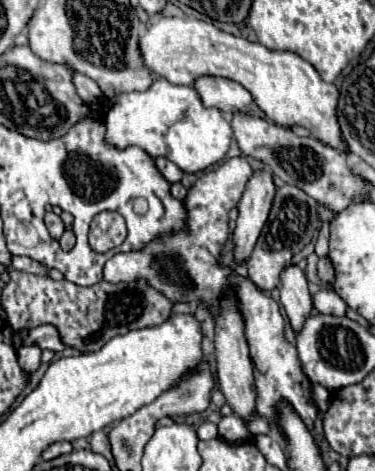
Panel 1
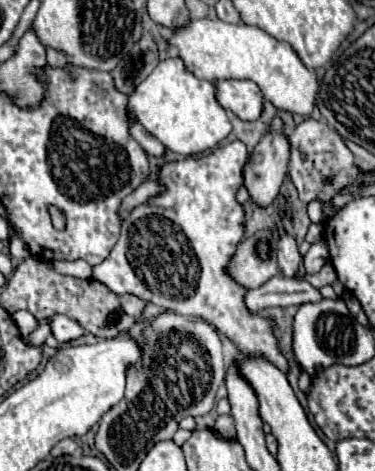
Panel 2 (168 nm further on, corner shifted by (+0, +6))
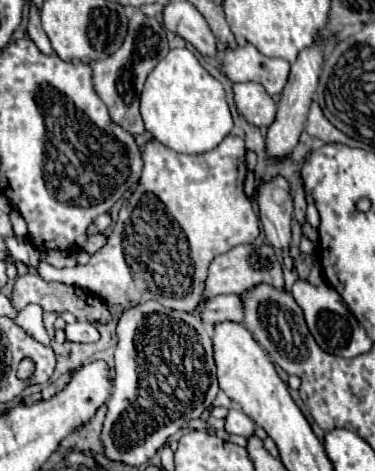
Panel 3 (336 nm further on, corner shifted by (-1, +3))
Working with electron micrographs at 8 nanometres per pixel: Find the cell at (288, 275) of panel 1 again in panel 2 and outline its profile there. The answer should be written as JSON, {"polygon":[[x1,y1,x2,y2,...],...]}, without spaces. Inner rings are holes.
{"polygon":[[282,236,278,242,278,266,282,276,294,278,298,274,298,266,302,264,302,256,298,252,298,244,290,236]]}

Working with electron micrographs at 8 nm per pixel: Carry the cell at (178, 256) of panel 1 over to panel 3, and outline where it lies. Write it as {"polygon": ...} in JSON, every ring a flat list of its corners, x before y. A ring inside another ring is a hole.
{"polygon":[[227,135,215,149,201,155,177,153,159,141,143,145,143,173,137,189,121,205,113,233,87,265,55,269,39,263,45,281,59,281,87,291,99,291,109,305,135,307,155,299,163,307,191,313,203,299,203,283,215,255,235,245,253,243,259,219,243,191,247,175,245,143]]}

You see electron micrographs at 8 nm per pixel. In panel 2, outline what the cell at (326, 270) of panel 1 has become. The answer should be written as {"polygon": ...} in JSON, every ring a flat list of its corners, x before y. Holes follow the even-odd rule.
{"polygon":[[318,242,318,244,312,244,312,248,308,250,308,254,304,256,304,268,308,274,316,274,320,272,320,268,328,262,330,258,330,252,328,252,328,246,326,242]]}

